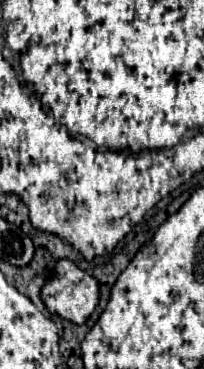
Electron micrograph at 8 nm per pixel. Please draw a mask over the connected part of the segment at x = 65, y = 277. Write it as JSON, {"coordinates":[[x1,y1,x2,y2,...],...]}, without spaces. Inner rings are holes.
{"coordinates":[[62,259,54,267,54,275,42,287,42,301,50,313,82,325,100,299,98,281,78,269,72,261]]}

